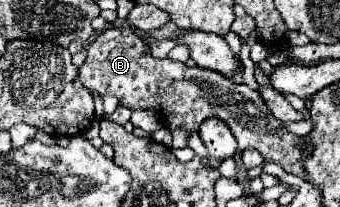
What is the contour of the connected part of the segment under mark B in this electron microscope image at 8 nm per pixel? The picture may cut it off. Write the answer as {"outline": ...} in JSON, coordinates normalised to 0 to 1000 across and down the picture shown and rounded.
{"outline":[[[326,126],[276,164],[259,222],[259,280],[235,329],[235,396],[265,444],[353,473],[359,512],[382,531],[471,541],[476,599],[500,638],[529,609],[576,638],[606,570],[635,560],[676,609],[706,725],[741,705],[776,744],[776,773],[812,783],[847,841],[888,860],[888,725],[912,725],[906,657],[865,657],[847,638],[841,609],[794,551],[782,493],[771,493],[771,464],[753,435],[729,425],[724,406],[700,415],[629,338],[588,319],[553,329],[547,309],[500,280],[447,280],[441,232],[394,164],[382,126]]]}

